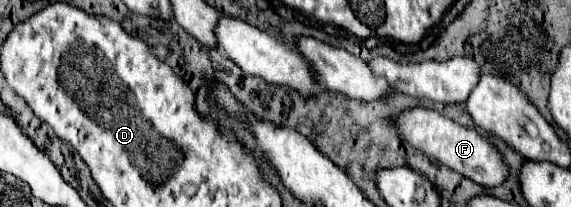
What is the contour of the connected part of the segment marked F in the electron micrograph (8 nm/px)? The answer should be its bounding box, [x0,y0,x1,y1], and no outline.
[391,107,509,189]

